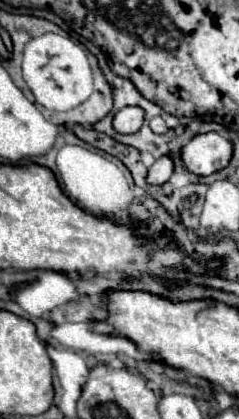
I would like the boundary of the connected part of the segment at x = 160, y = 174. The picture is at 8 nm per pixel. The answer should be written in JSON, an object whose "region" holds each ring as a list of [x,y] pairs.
{"region":[[[161,156],[151,168],[149,168],[149,176],[147,182],[149,184],[165,184],[173,174],[173,160],[171,156]]]}

